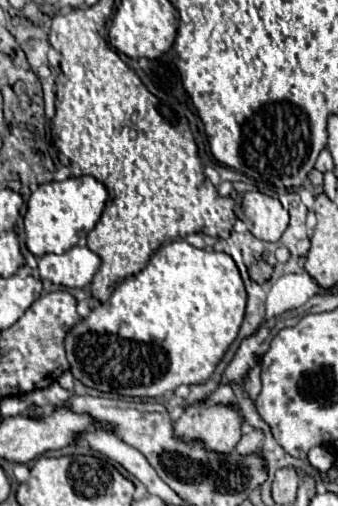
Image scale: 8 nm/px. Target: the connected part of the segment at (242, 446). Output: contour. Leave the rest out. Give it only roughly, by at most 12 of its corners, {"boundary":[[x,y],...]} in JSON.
{"boundary":[[253,429],[237,443],[237,453],[249,455],[261,447],[263,431]]}

